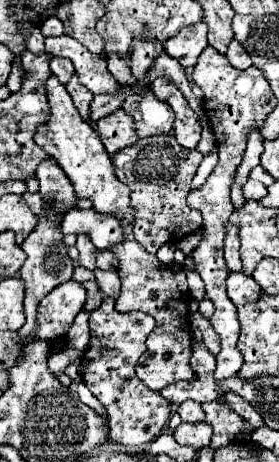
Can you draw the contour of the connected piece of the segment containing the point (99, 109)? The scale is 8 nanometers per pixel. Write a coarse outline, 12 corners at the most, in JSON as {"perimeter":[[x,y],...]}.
{"perimeter":[[127,89],[119,95],[95,95],[89,121],[99,121],[121,109]]}

